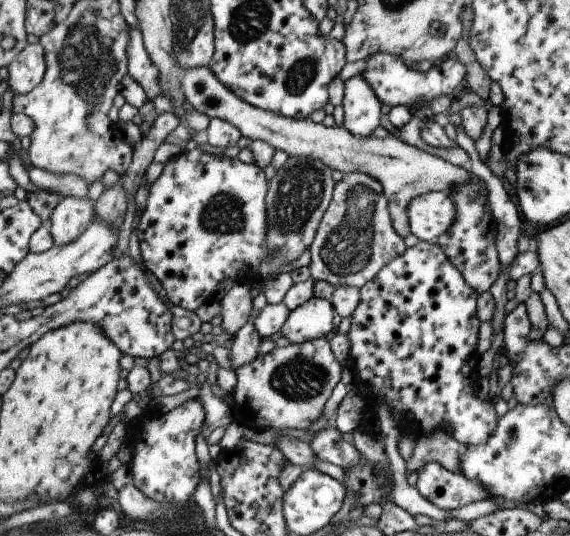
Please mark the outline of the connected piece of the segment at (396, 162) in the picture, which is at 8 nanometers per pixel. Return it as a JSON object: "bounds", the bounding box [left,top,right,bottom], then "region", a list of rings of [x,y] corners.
{"bounds":[182,67,478,238],"region":[[[210,67],[185,69],[182,79],[187,102],[198,112],[208,116],[210,120],[224,119],[236,125],[244,137],[252,141],[266,141],[276,150],[286,152],[289,157],[320,159],[332,170],[339,170],[343,174],[364,171],[372,175],[374,179],[378,179],[382,183],[384,194],[389,202],[393,227],[402,238],[412,234],[410,215],[408,215],[412,199],[432,192],[444,192],[450,195],[462,183],[478,179],[471,170],[458,167],[420,147],[408,145],[391,134],[384,139],[374,136],[356,137],[344,126],[326,127],[321,123],[314,123],[310,117],[304,120],[292,119],[292,117],[282,117],[278,113],[254,107],[227,89]]]}

